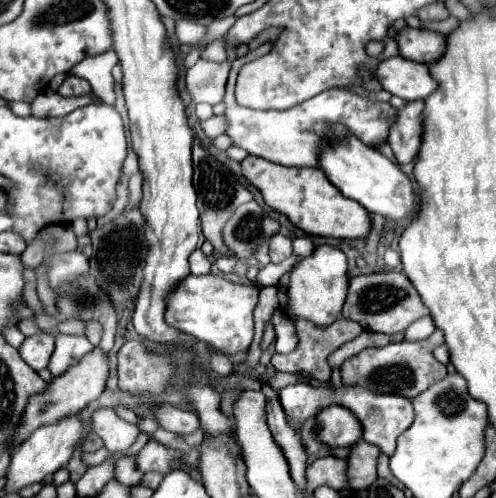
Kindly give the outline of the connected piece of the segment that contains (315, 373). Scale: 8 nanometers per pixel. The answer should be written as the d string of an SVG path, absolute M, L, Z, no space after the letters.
M338 318L334 324L330 324L328 328L316 328L314 324L308 324L306 320L302 322L296 322L296 330L298 330L298 336L300 336L300 344L294 352L290 354L274 354L272 356L272 366L278 370L278 372L290 372L290 374L300 374L300 372L306 372L310 374L310 378L318 380L318 382L328 382L330 380L330 364L328 364L328 356L338 350L342 344L354 340L364 328L354 322L354 320L348 320L348 318Z

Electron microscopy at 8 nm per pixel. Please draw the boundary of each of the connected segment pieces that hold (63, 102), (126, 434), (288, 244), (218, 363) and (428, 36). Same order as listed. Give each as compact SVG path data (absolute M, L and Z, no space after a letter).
M40 92L36 100L32 100L32 116L50 118L50 116L66 116L76 108L88 106L96 100L96 96L80 96L80 98L60 98L56 92Z
M112 408L96 410L92 414L92 428L110 452L126 452L140 434L138 426L122 420Z
M282 234L272 236L270 246L268 246L268 254L270 254L270 260L274 264L286 260L292 254L292 240L288 236L282 236Z
M212 352L212 354L210 354L210 360L208 360L208 366L210 366L210 370L212 370L214 374L218 374L218 376L228 376L228 374L232 372L232 362L230 362L228 356L222 354L222 352Z
M406 26L398 30L394 40L398 44L400 56L404 56L406 60L414 60L414 62L430 64L438 60L438 56L444 52L444 36L438 32L422 30L422 28Z

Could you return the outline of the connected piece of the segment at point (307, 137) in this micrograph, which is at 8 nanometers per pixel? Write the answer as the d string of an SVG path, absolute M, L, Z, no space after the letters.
M264 44L258 46L256 50L250 50L244 58L238 58L232 62L232 70L226 84L226 96L224 96L224 104L226 104L224 118L228 124L226 134L230 136L232 146L244 148L252 156L260 156L268 162L282 164L282 166L318 166L318 144L326 136L328 124L344 124L346 128L352 130L352 134L356 134L368 146L374 142L386 142L388 128L392 124L392 116L396 114L396 110L388 102L368 104L366 98L360 98L344 88L324 90L322 94L282 112L278 110L262 112L262 110L238 106L234 100L234 84L236 84L238 70L248 60L254 60L262 54L264 54Z

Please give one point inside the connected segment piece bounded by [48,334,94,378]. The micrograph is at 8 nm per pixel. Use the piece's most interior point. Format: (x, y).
(69, 349)

